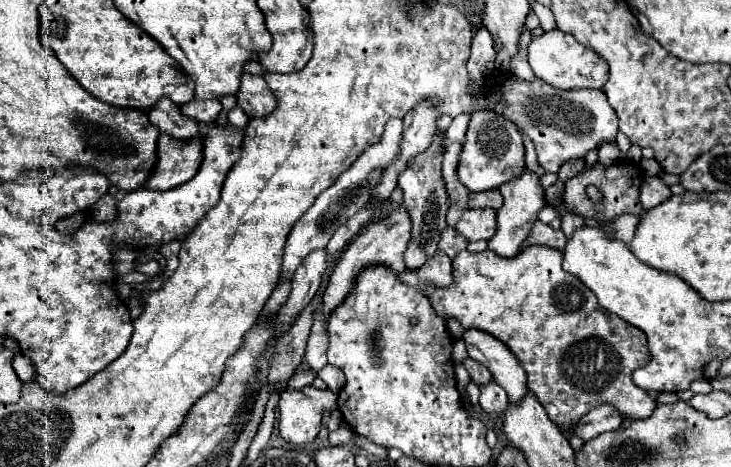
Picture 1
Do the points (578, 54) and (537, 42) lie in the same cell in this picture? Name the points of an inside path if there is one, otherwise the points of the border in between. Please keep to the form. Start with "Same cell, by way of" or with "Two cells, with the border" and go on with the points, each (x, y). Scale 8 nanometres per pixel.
Same cell, by way of (558, 52)

